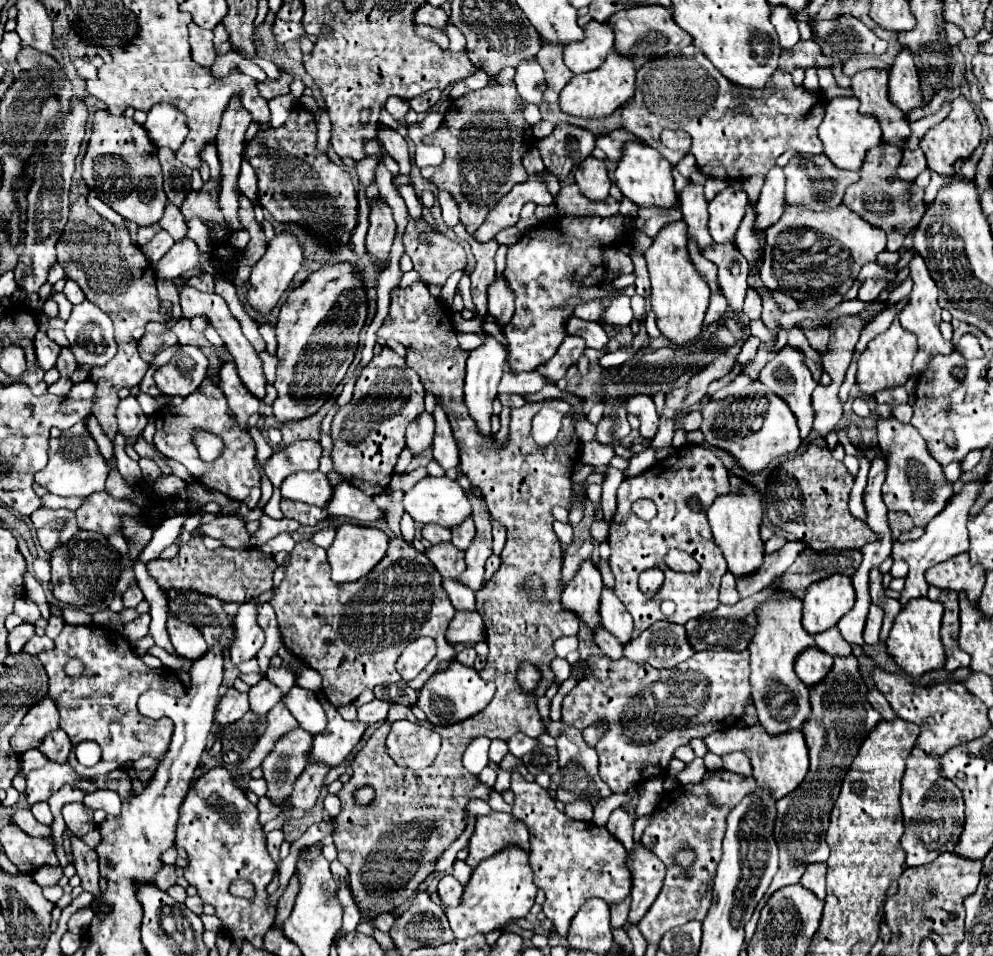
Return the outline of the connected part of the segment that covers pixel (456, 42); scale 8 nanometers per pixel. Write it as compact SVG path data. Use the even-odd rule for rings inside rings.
M448 21L445 31L449 38L449 49L453 52L460 52L465 50L466 48L466 39L461 33L461 31L453 25L450 21Z

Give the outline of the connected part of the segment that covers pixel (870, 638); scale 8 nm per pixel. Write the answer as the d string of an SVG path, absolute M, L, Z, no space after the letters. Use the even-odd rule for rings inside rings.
M871 606L869 608L869 616L867 616L867 624L865 624L865 644L873 646L879 642L879 630L881 630L881 622L883 622L883 610L879 606Z

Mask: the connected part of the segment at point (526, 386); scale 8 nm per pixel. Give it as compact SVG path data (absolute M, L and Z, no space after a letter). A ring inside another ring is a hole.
M505 372L503 380L499 382L499 392L509 392L509 394L533 394L543 390L545 386L549 386L553 382L549 382L545 376L541 376L539 372L525 372L525 374L515 374L515 372Z

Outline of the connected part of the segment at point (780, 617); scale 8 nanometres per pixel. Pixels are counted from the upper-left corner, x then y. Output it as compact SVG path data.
M771 588L771 596L755 608L755 634L749 642L749 652L751 652L751 694L753 694L753 704L759 714L759 722L769 734L779 734L789 728L803 728L803 722L809 718L809 688L797 678L793 670L793 660L795 656L809 648L815 646L815 640L805 628L801 626L801 600L797 596L791 596L791 592L781 592L781 588Z

